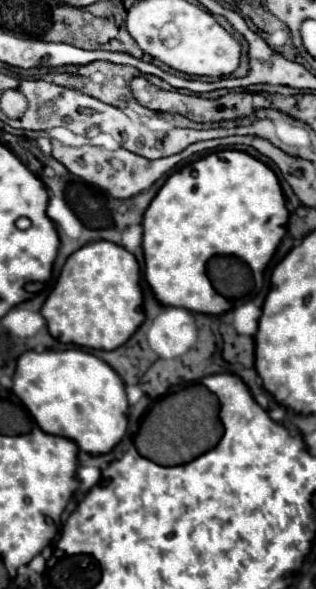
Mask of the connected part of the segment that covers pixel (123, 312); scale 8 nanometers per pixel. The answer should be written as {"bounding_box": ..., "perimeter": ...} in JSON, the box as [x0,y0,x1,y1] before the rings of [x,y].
{"bounding_box":[41,240,145,350],"perimeter":[[[107,240],[87,244],[73,252],[61,268],[59,280],[47,296],[41,314],[47,320],[47,330],[63,344],[77,344],[97,350],[115,350],[145,320],[141,312],[139,264],[123,246]]]}

